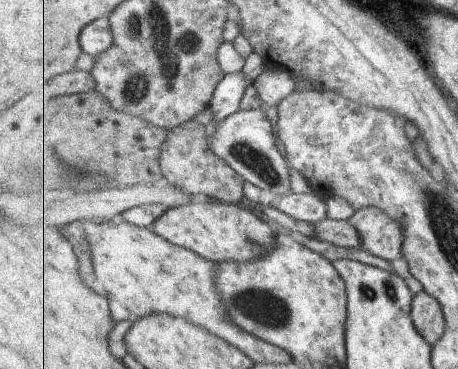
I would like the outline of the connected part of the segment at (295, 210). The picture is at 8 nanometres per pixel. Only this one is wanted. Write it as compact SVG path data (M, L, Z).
M320 189L309 193L289 193L284 195L277 207L289 217L312 224L324 221L328 216L327 200L321 199L325 194Z

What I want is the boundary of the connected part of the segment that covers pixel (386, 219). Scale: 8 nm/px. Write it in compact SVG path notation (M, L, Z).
M365 207L358 209L349 221L357 227L367 252L388 261L404 256L402 224L387 211Z

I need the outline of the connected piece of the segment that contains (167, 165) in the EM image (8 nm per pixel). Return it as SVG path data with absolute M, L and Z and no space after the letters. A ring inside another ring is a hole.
M191 119L170 129L168 138L159 152L159 166L161 166L162 181L174 185L184 194L205 194L210 200L221 203L241 203L244 178L211 147L210 128Z

